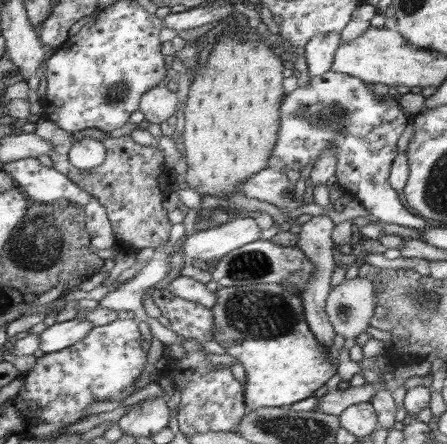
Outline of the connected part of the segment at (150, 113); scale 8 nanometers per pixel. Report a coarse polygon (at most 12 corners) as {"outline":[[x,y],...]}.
{"outline":[[166,86],[144,94],[139,110],[160,124],[179,114],[178,94]]}

